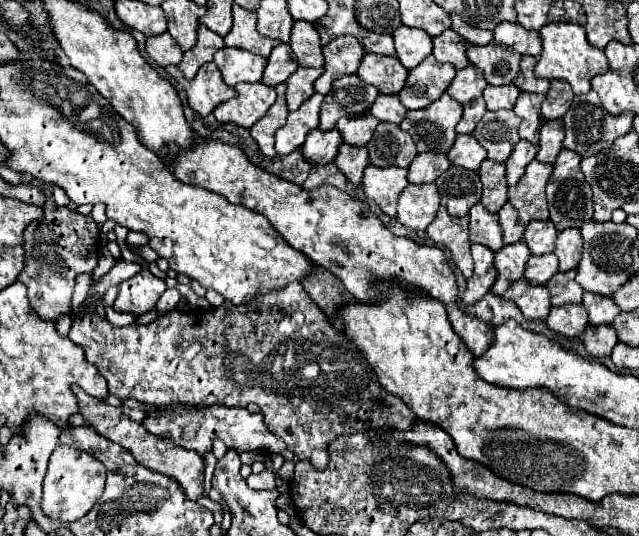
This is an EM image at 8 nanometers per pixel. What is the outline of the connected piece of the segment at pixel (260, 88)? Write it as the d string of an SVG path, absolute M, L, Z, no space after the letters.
M238 83L234 89L238 97L224 101L214 109L214 117L218 121L252 127L276 101L274 87L266 87L264 83Z

